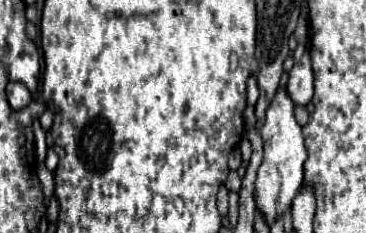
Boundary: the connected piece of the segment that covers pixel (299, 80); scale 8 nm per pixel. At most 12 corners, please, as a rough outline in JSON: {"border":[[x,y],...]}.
{"border":[[299,46],[287,92],[295,104],[313,100],[311,56]]}

